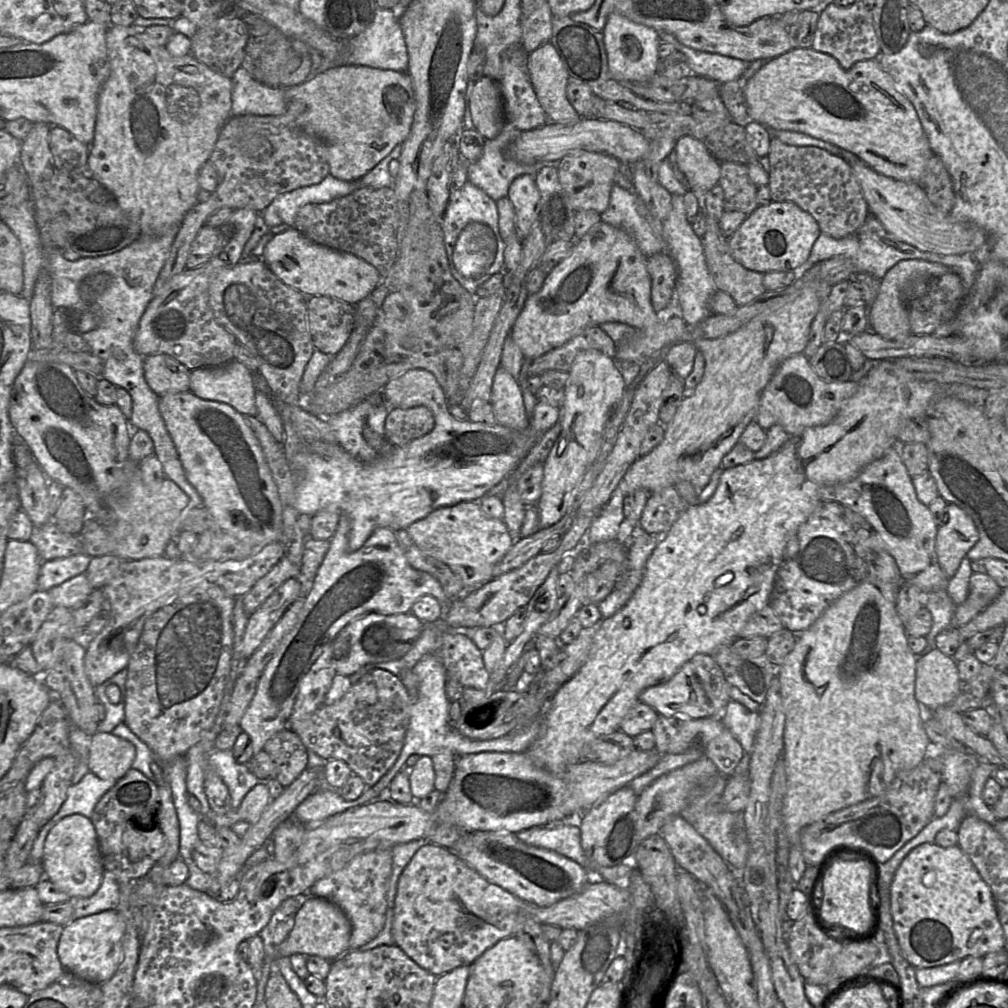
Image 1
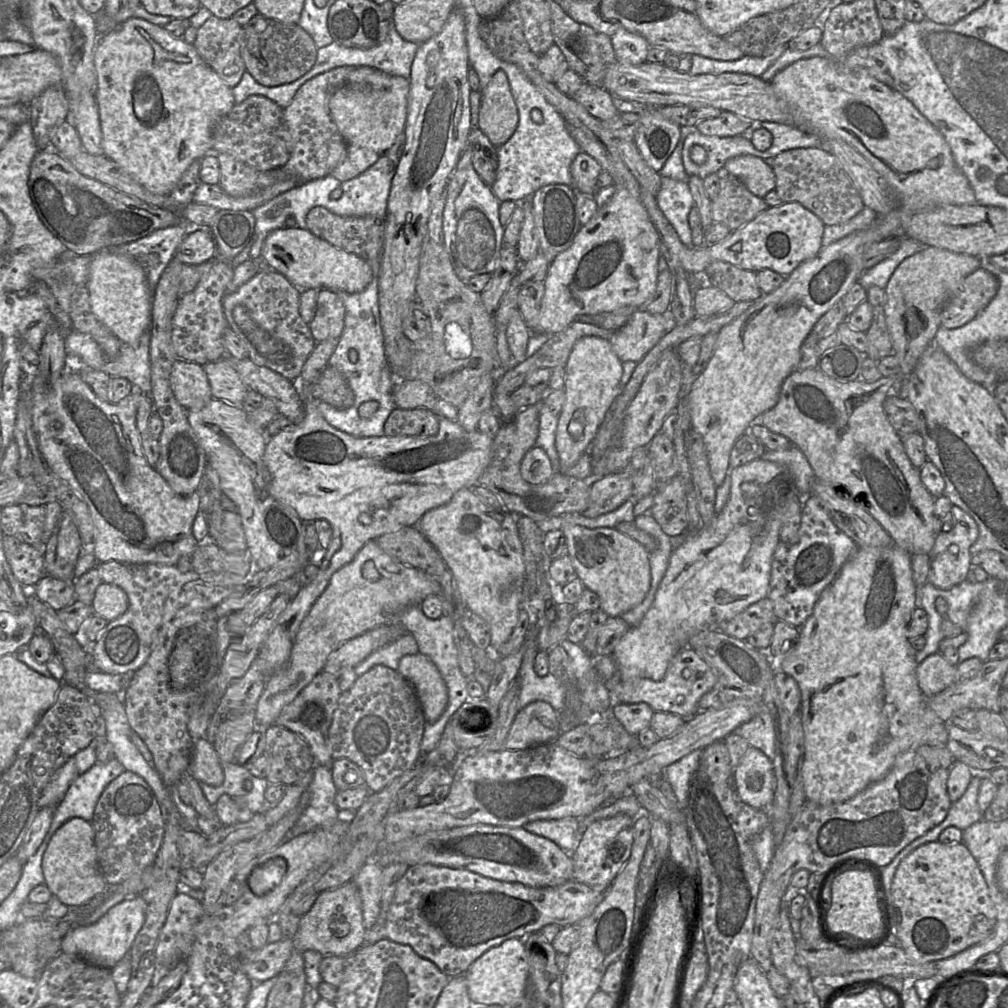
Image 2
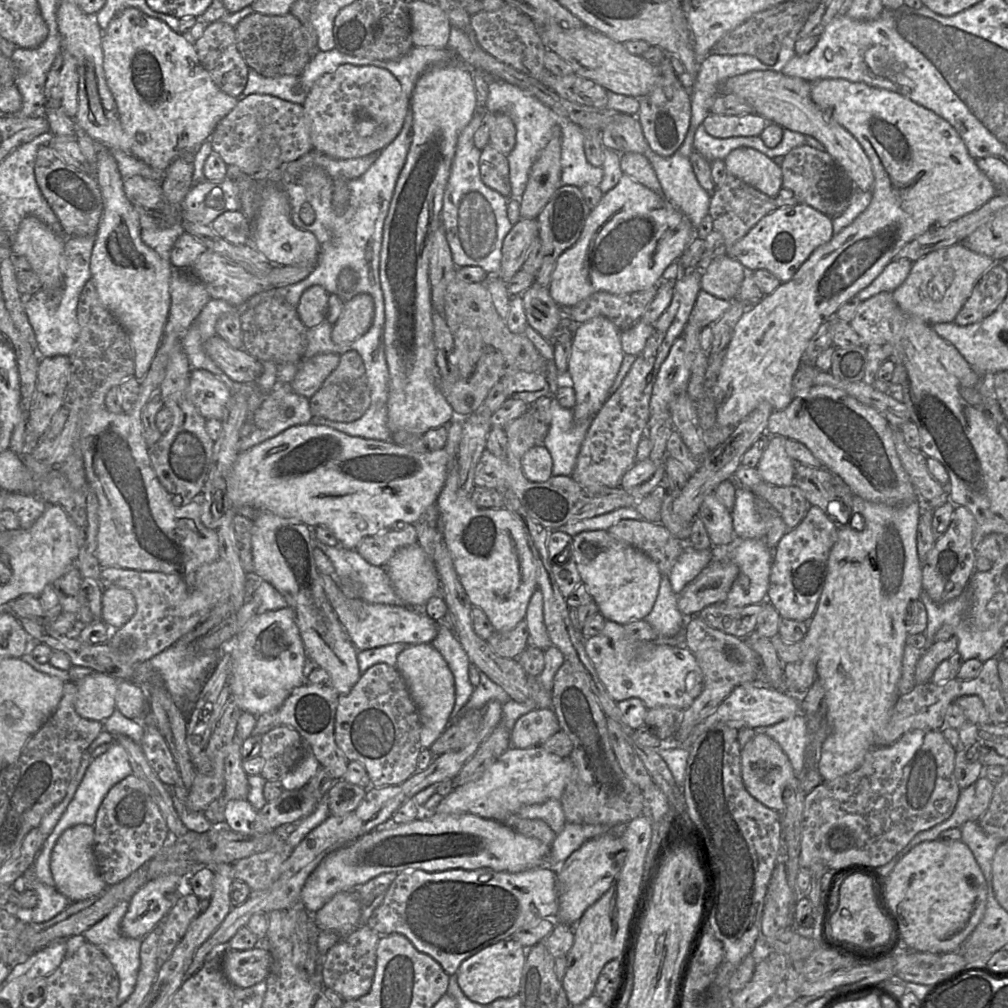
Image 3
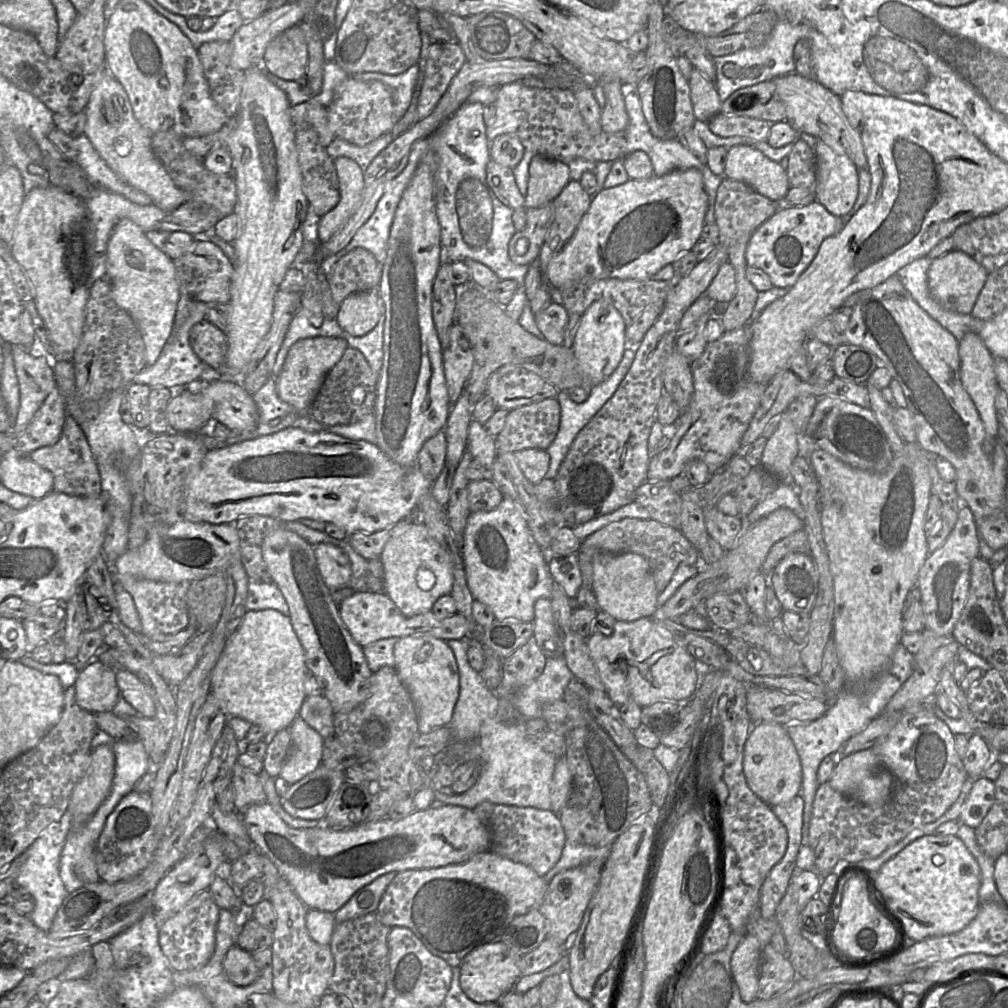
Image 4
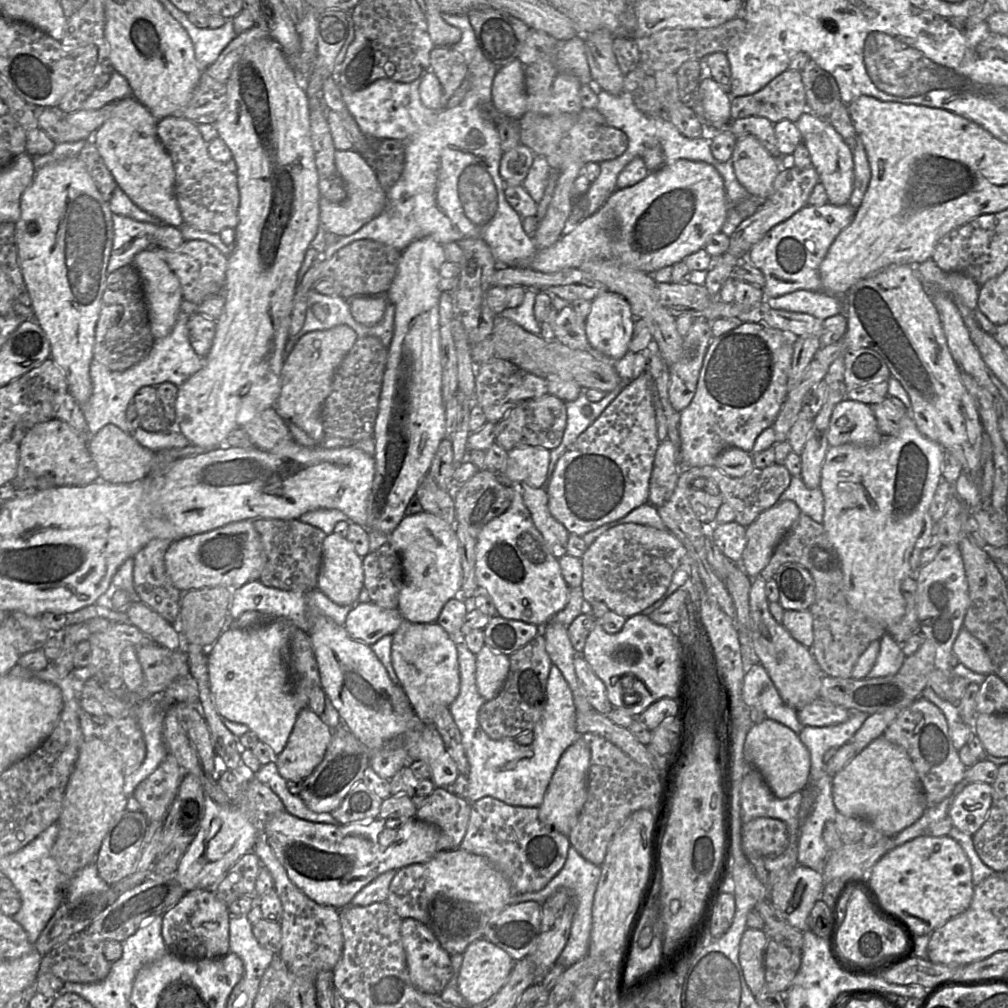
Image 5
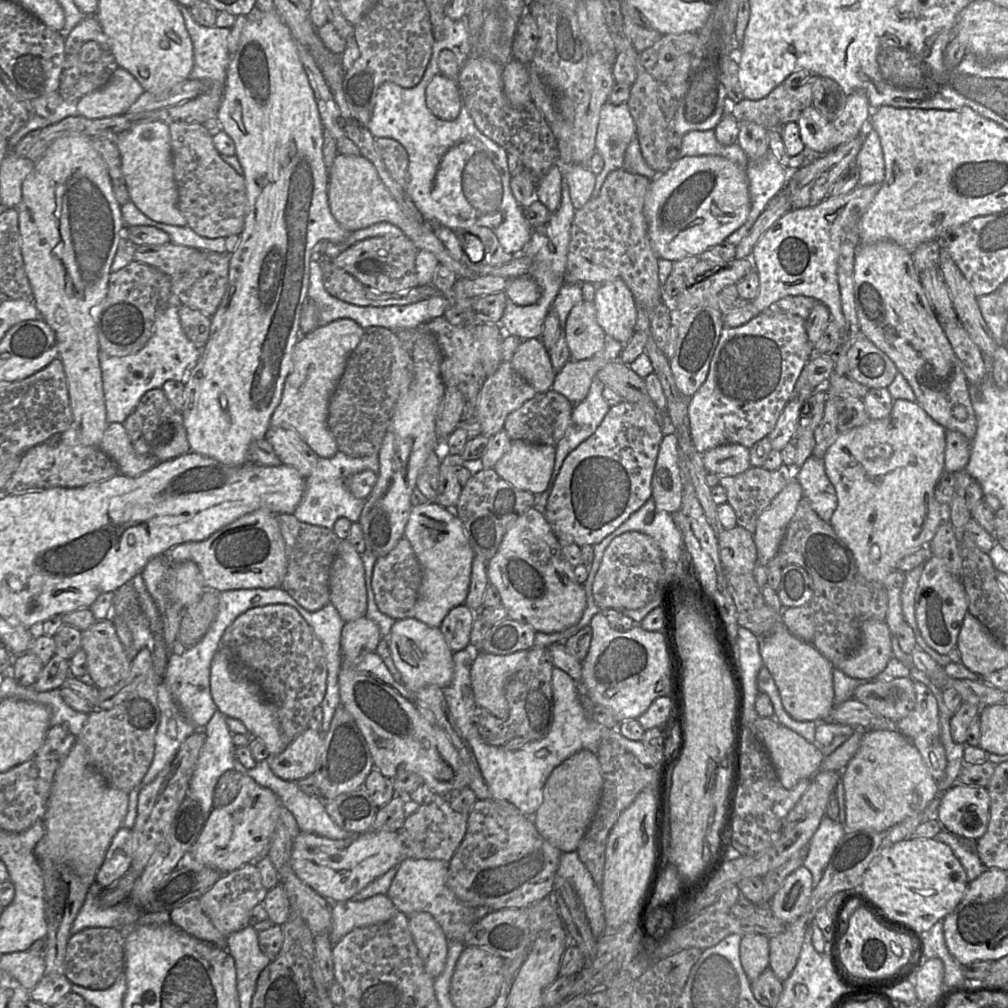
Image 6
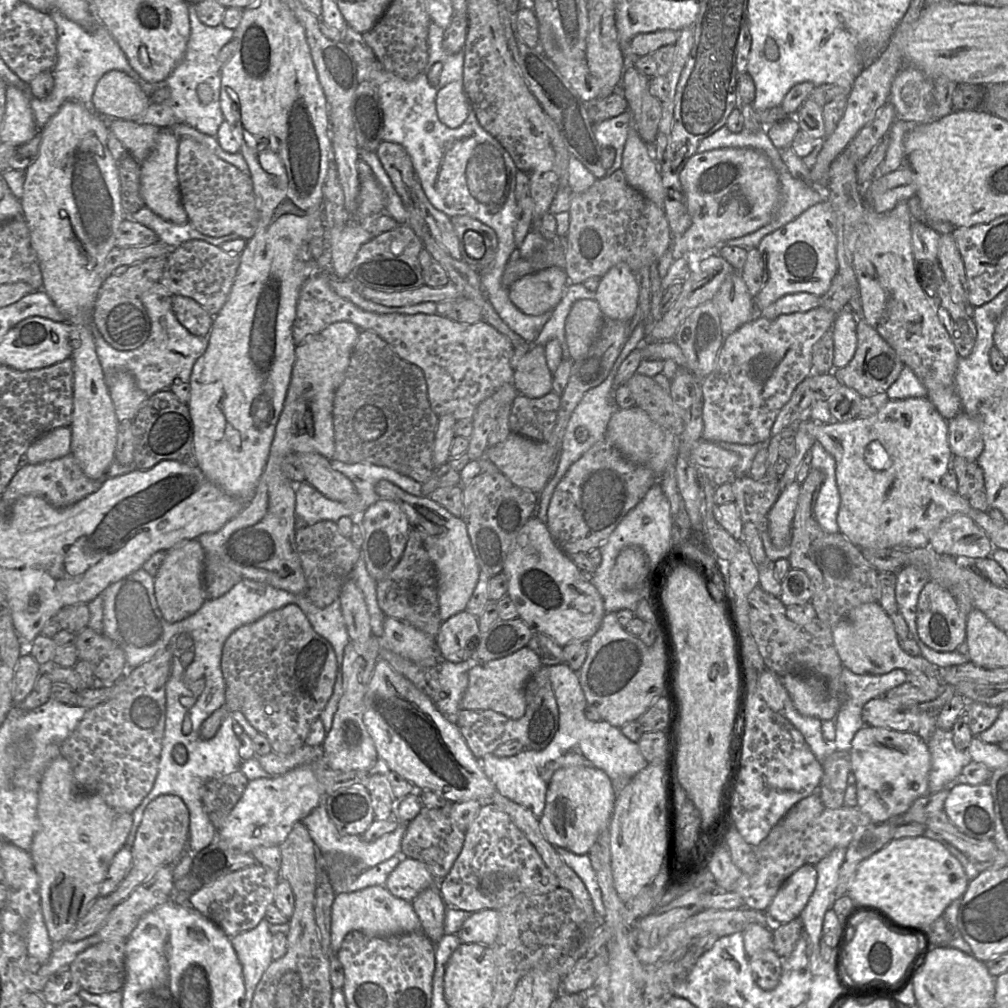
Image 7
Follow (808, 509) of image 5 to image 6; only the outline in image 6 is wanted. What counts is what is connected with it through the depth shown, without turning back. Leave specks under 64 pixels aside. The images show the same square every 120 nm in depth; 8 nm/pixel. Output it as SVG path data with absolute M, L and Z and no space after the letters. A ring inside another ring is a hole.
M811 455L806 462L794 470L793 478L803 489L813 510L829 523L837 507L836 491L825 472L824 459Z

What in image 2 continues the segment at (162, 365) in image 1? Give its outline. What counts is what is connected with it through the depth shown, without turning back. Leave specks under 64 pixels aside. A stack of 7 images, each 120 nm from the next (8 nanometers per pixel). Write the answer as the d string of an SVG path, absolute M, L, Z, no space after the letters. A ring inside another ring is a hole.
M178 359L172 367L170 384L187 411L202 409L213 398L204 367L194 362Z

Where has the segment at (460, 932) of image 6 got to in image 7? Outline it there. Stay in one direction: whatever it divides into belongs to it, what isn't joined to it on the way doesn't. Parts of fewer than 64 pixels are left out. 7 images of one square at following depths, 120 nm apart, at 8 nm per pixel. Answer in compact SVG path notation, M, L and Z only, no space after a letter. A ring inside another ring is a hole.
M403 857L389 874L385 886L392 895L412 902L422 891L438 884L425 863Z

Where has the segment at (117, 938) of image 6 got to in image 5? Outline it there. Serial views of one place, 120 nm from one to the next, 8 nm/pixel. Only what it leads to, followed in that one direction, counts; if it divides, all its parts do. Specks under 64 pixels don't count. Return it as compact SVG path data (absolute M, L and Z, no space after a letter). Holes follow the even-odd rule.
M84 932L75 933L42 956L37 975L52 973L64 983L98 983L112 966L104 955L105 941Z

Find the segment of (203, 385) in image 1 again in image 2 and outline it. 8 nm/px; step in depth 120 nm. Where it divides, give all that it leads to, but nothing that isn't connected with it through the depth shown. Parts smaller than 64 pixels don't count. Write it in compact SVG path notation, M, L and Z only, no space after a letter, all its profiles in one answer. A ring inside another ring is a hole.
M222 358L203 367L209 380L212 396L240 406L249 388L243 383L232 363Z

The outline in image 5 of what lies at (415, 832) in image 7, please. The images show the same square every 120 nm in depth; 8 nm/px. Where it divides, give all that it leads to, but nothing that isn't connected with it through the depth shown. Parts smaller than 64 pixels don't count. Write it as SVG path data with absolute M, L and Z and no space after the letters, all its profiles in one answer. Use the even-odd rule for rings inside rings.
M435 788L417 810L415 818L434 825L440 832L439 849L459 848L466 834L472 804L446 788Z

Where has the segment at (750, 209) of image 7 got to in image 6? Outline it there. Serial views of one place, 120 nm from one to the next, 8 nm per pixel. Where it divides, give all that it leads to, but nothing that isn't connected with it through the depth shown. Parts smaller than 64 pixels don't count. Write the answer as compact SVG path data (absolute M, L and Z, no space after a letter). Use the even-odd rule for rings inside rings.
M716 155L678 157L670 168L651 180L643 213L651 247L659 258L672 262L686 256L705 257L708 250L723 242L747 220L751 209L746 171L736 163Z

